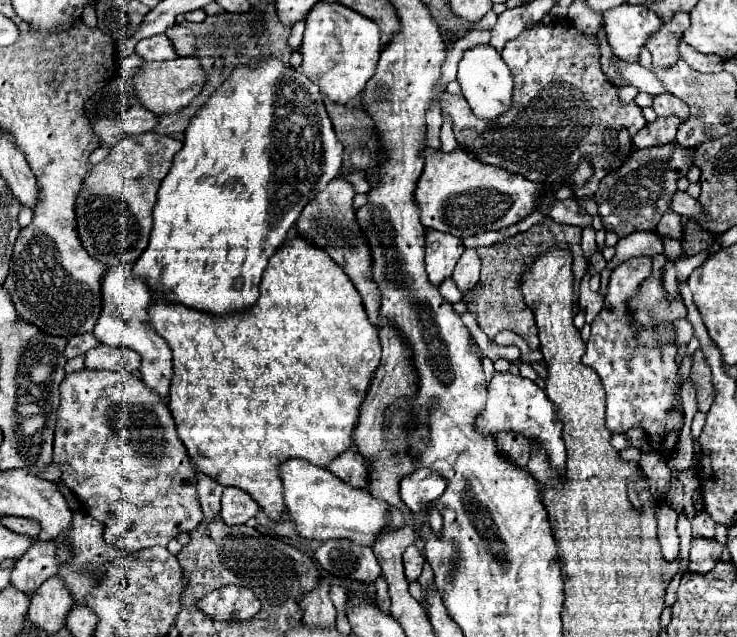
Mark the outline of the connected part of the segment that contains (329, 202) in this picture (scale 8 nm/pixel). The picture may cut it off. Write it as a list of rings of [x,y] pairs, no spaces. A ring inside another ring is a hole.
[[[331,180],[329,186],[319,192],[301,212],[297,220],[297,230],[301,236],[311,240],[315,246],[323,248],[329,252],[329,256],[347,272],[355,288],[359,290],[363,298],[363,306],[367,310],[367,316],[373,326],[377,326],[377,312],[379,312],[379,290],[377,284],[371,282],[371,256],[367,250],[367,240],[355,220],[355,210],[353,210],[353,196],[355,190],[349,182],[345,180]]]

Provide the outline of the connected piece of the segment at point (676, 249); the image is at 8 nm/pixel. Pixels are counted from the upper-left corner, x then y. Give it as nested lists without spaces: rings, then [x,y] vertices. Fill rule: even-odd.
[[[662,238],[664,244],[664,254],[667,258],[671,260],[677,260],[677,258],[682,254],[681,242],[672,238]]]

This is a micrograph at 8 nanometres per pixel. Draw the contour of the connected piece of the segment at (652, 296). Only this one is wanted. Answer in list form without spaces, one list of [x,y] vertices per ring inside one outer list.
[[[663,254],[653,256],[651,276],[643,282],[643,286],[637,288],[635,296],[629,300],[631,314],[645,328],[657,328],[661,324],[687,316],[687,308],[683,300],[681,298],[667,300],[665,292],[661,290],[661,268],[665,262],[667,260],[663,258]]]

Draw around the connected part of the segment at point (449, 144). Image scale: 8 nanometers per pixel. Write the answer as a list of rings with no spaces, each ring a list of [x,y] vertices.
[[[449,118],[443,119],[443,128],[440,131],[440,140],[441,140],[441,147],[440,149],[443,152],[451,152],[457,146],[458,143],[456,141],[453,129],[452,129],[452,122]]]

